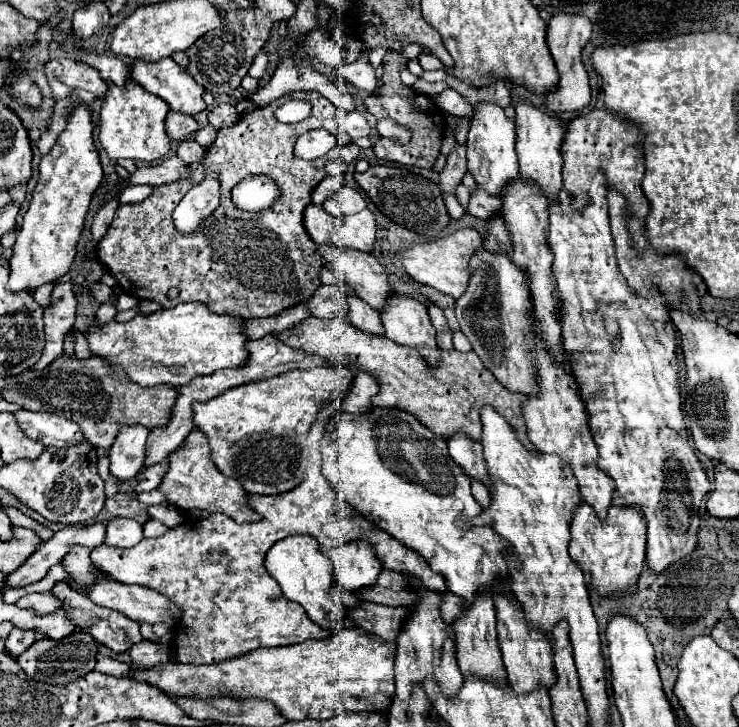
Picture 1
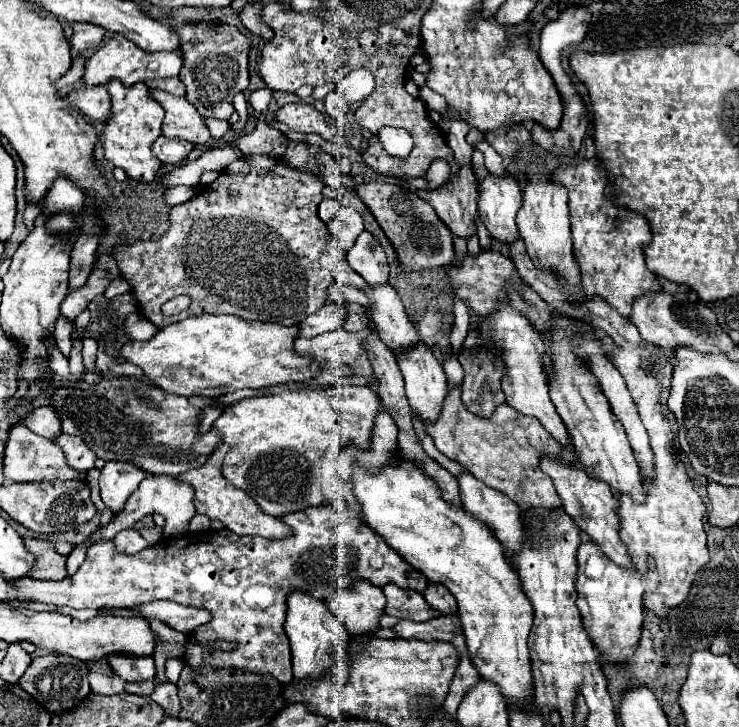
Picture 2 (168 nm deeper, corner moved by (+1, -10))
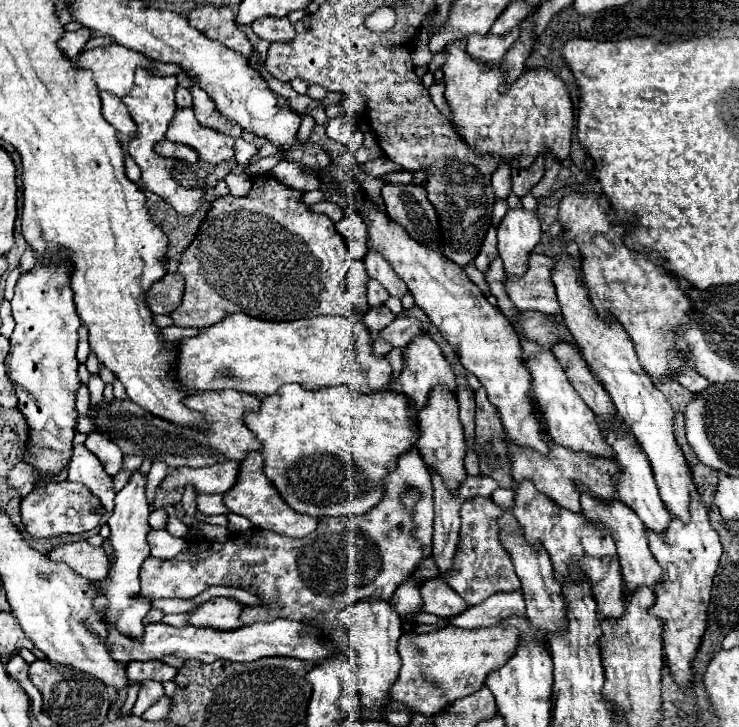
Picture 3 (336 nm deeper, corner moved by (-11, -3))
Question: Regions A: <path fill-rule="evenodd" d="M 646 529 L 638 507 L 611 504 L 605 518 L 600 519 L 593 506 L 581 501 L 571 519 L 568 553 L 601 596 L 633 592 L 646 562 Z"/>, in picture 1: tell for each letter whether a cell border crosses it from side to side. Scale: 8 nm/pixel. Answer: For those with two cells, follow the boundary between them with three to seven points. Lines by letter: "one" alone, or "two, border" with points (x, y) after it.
A: one

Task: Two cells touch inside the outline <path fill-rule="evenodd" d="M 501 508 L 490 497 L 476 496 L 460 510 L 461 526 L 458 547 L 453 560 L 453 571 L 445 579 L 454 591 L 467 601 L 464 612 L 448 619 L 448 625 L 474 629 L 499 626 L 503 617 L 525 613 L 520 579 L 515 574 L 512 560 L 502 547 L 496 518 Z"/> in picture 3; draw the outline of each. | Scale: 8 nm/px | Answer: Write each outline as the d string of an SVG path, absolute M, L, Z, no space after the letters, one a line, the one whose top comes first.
M476 496L460 510L461 526L458 547L453 560L453 571L445 579L468 605L479 604L496 592L512 592L522 588L515 574L512 560L502 547L496 518L501 508L490 497Z
M522 591L496 592L479 604L468 605L464 612L448 619L448 625L474 629L499 626L503 617L513 613L525 613Z

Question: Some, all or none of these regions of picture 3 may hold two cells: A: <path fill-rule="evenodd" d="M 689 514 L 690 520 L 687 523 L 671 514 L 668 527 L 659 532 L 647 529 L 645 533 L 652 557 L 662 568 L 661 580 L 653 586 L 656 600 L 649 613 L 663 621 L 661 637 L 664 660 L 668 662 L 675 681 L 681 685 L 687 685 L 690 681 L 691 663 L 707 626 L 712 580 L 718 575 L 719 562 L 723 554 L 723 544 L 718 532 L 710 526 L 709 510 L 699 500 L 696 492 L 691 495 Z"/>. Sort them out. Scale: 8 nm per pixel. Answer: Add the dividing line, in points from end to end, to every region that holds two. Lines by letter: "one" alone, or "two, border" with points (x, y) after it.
A: one

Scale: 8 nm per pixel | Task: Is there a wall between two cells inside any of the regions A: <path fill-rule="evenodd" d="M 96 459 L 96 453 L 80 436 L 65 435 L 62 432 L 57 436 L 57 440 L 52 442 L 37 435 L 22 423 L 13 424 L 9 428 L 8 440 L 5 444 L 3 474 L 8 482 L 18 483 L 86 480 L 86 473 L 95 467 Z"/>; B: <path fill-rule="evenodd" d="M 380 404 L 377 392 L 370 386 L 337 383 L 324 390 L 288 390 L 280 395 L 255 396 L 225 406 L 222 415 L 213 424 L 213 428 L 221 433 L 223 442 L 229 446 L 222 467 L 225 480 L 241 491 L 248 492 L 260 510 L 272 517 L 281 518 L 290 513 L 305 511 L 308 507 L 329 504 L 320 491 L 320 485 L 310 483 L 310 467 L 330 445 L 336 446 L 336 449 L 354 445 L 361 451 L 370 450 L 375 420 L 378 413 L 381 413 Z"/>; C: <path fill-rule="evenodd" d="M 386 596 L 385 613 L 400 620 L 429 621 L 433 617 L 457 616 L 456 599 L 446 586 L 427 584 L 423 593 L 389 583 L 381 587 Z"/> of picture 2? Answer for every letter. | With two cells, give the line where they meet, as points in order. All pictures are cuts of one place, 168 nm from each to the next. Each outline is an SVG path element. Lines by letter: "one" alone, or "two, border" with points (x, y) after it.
A: two, border (55, 441), (63, 451), (64, 459), (70, 466), (77, 470), (86, 471)
B: one
C: two, border (421, 593), (422, 598), (439, 615)

